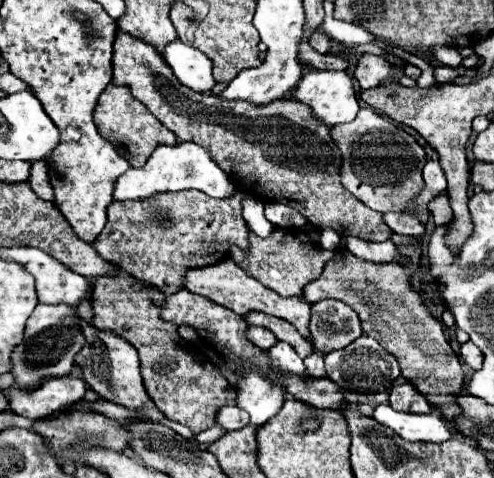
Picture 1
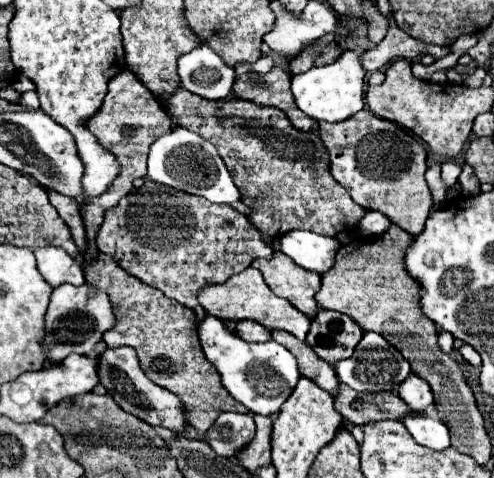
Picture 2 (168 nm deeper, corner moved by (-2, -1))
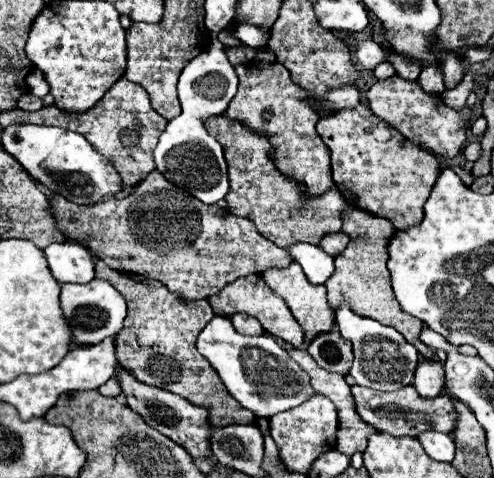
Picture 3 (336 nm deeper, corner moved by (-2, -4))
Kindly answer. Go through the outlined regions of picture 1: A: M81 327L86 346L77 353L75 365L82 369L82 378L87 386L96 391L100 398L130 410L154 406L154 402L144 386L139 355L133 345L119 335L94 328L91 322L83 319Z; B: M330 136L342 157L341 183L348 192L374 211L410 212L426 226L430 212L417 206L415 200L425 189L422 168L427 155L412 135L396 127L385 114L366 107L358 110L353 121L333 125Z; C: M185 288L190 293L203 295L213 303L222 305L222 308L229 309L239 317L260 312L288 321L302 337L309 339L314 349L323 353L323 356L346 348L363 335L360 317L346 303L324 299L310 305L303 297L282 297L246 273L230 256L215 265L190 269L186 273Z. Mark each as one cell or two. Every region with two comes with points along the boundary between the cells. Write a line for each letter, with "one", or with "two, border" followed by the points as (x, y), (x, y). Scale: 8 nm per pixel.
A: one
B: one
C: two, border (311, 305), (309, 307), (310, 317), (308, 323), (309, 338)

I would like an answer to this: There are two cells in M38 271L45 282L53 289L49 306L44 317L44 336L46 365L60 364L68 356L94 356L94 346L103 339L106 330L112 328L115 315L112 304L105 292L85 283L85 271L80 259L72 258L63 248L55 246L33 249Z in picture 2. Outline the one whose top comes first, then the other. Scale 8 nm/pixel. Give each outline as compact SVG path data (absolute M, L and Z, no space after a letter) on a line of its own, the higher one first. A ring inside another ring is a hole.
M55 246L33 249L38 271L52 289L62 284L82 286L85 284L85 271L80 259L72 258L63 248Z
M85 283L82 286L62 284L53 289L49 306L44 317L44 336L46 365L60 364L68 356L94 356L94 346L103 339L106 330L112 328L115 315L112 304L105 292L95 286Z

